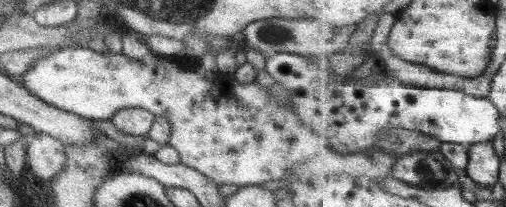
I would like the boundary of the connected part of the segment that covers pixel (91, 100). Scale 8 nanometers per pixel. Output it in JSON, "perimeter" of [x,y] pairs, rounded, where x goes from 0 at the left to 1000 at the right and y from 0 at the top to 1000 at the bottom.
{"perimeter":[[[172,217],[128,227],[71,285],[38,372],[43,411],[69,469],[111,522],[172,575],[213,580],[247,522],[287,522],[308,560],[326,560],[338,599],[332,700],[354,734],[356,787],[393,826],[431,894],[512,899],[524,874],[555,870],[599,783],[634,739],[654,739],[654,667],[623,652],[591,585],[577,502],[547,512],[532,473],[530,425],[500,401],[472,401],[462,362],[435,348],[425,396],[409,386],[391,338],[362,338],[336,275],[312,271],[312,295],[257,285],[241,251],[188,251]]]}

